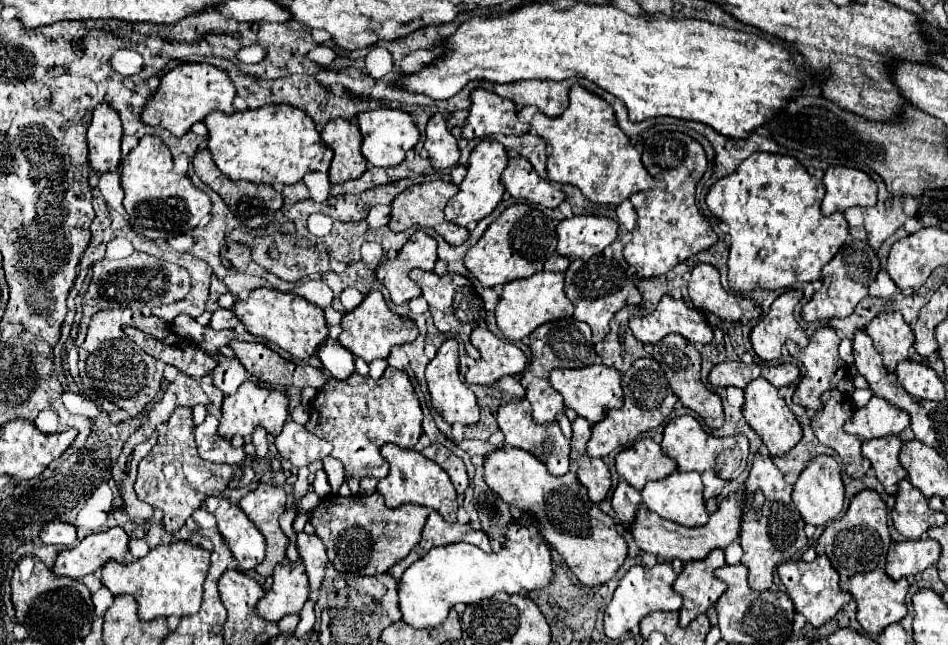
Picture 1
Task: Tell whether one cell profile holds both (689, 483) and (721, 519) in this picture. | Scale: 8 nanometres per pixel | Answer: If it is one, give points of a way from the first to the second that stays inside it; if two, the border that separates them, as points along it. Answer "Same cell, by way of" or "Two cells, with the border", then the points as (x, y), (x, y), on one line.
Two cells, with the border (641, 502), (644, 502), (660, 518), (687, 527), (703, 526), (709, 520), (709, 513)

